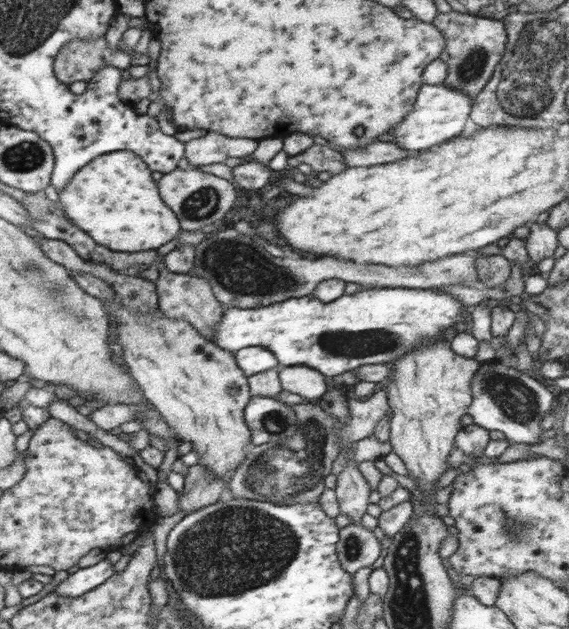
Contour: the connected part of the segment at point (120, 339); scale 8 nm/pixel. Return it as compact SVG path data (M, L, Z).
M119 297L105 301L105 305L109 317L111 312L117 316L117 342L123 350L121 359L143 398L175 430L176 437L191 443L191 449L198 453L200 465L214 477L226 477L228 481L236 467L246 458L245 447L252 440L251 430L244 421L244 407L251 395L247 375L236 364L235 354L220 349L189 322L165 317L159 309L152 313L132 311L125 307Z

